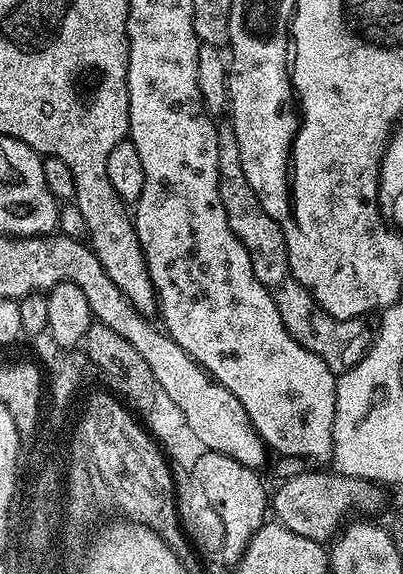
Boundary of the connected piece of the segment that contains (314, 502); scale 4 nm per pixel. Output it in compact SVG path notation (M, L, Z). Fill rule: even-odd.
M307 469L299 476L283 479L277 484L279 487L275 491L273 488L273 518L292 529L292 533L300 533L300 537L308 537L312 541L326 545L338 534L340 524L347 518L345 515L349 511L370 513L366 511L381 509L383 488L379 484L364 479L346 478L326 469L314 470L318 471Z

